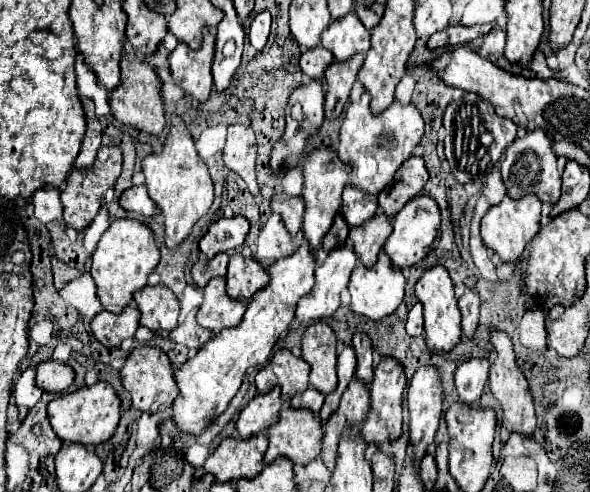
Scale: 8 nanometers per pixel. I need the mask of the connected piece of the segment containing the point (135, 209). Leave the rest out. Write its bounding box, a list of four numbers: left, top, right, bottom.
[120,185,158,217]

